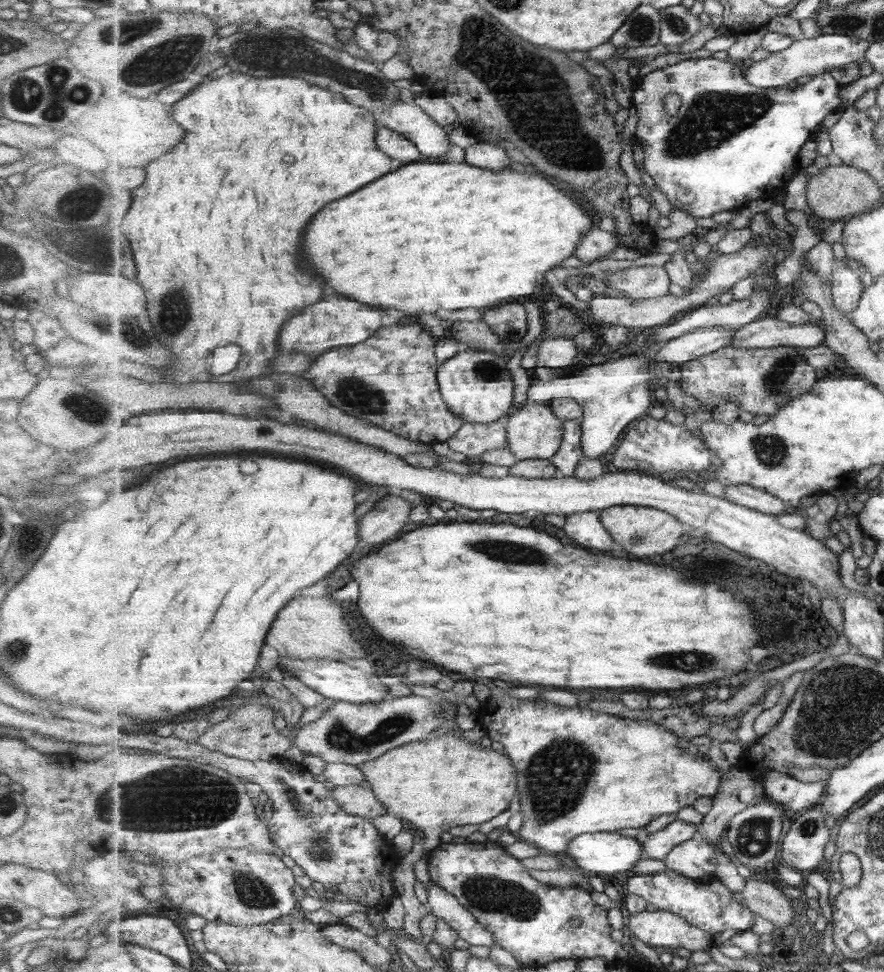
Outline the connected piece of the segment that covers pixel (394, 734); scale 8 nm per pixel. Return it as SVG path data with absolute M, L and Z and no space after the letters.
M408 694L403 697L396 695L385 698L379 702L353 703L347 701L334 701L316 721L302 725L294 744L303 752L319 756L325 763L345 763L360 765L367 761L383 757L385 753L399 746L408 745L417 741L428 741L432 729L442 724L442 715L433 711L433 704L429 698Z

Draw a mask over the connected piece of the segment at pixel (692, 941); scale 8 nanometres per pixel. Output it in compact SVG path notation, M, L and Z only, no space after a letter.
M658 910L630 915L628 930L647 946L684 948L695 956L700 950L710 950L715 946L707 932L689 925L679 915Z

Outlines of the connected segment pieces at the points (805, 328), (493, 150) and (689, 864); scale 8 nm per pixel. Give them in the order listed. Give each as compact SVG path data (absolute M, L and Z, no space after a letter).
M778 316L757 319L740 327L732 338L735 348L795 346L813 348L825 344L826 331L816 321L793 326Z
M477 142L466 148L466 162L493 172L503 172L513 160L502 146Z
M693 838L676 846L664 860L667 869L689 879L701 879L716 873L719 859L717 845L712 845L701 838Z

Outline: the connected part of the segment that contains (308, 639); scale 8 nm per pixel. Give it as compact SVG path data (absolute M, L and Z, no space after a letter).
M300 594L293 597L277 613L266 644L274 647L280 656L294 659L342 659L348 662L355 658L365 658L365 648L351 634L349 622L345 618L345 608L341 608L331 594L325 598L305 598Z

